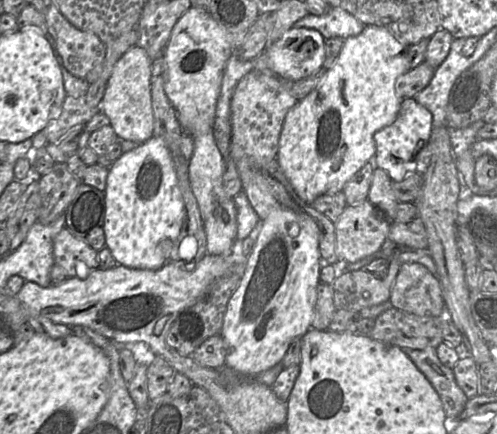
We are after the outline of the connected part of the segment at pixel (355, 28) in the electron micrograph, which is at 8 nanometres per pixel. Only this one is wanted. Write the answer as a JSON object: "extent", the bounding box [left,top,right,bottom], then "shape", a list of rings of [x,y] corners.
{"extent":[293,7,364,40],"shape":[[[330,7],[324,15],[316,16],[308,13],[296,21],[293,27],[314,29],[325,40],[332,37],[345,40],[359,35],[364,29],[364,24],[343,9]]]}

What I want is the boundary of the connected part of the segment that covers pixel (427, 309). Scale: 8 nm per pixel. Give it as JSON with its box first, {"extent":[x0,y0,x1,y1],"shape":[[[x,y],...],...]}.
{"extent":[389,263,445,317],"shape":[[[402,263],[389,301],[396,309],[420,317],[444,317],[445,302],[440,281],[419,263]]]}

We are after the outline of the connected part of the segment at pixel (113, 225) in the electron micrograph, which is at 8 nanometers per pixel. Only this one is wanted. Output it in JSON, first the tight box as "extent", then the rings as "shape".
{"extent":[103,136,185,270],"shape":[[[152,136],[137,148],[123,153],[113,162],[108,170],[106,181],[105,215],[103,229],[105,246],[109,249],[118,264],[143,270],[157,270],[170,259],[170,248],[181,231],[185,207],[179,189],[173,159],[164,140]]]}

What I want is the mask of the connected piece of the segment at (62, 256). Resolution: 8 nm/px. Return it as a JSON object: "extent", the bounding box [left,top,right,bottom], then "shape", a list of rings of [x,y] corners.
{"extent":[53,227,99,278],"shape":[[[66,227],[54,238],[53,255],[55,264],[63,268],[67,278],[86,278],[99,268],[98,251],[75,237]]]}

